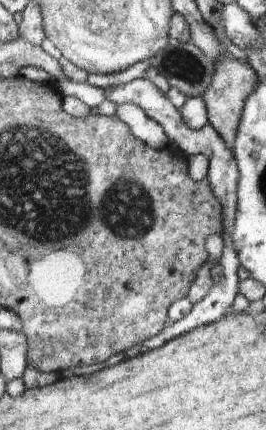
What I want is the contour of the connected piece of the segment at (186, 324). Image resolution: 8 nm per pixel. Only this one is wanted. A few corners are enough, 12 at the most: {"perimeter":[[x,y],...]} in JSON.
{"perimeter":[[224,230],[222,280],[181,320],[101,363],[66,369],[62,376],[94,374],[133,356],[158,350],[231,312],[241,264]]}

